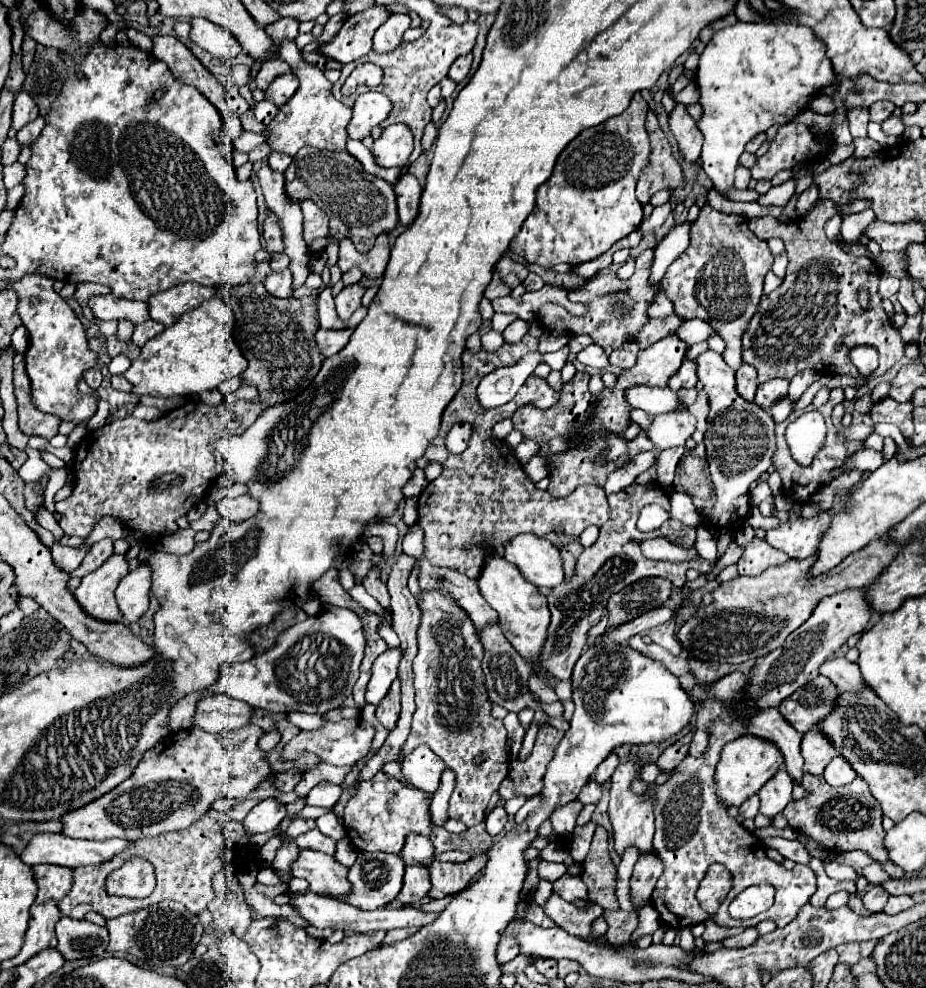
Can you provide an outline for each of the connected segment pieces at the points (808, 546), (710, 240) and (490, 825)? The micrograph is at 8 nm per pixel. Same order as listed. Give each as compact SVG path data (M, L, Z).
M836 497L834 507L830 511L822 511L818 517L812 519L794 519L794 521L786 521L780 523L776 529L766 531L766 541L774 547L784 551L790 559L806 559L810 555L814 555L824 531L828 529L828 523L832 519L832 513L836 513L838 509L842 509L842 505L846 505L846 497Z
M704 205L698 221L692 223L688 249L668 267L662 279L662 289L672 301L678 317L698 317L726 341L722 357L732 369L742 365L740 337L758 307L764 275L770 271L772 261L774 257L768 249L768 243L758 239L748 229L748 217L726 215L710 205Z
M494 807L494 811L492 811L492 813L488 815L488 819L486 819L486 831L488 831L492 837L500 835L502 829L504 829L504 825L506 825L506 821L508 821L508 815L506 815L504 807Z

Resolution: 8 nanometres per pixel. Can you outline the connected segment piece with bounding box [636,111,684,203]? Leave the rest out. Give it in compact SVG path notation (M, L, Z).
M654 111L646 117L646 129L650 133L650 165L640 173L640 181L636 185L636 197L640 203L648 203L648 199L660 189L672 189L676 185L684 185L684 175L678 161L672 155L668 139L664 137Z

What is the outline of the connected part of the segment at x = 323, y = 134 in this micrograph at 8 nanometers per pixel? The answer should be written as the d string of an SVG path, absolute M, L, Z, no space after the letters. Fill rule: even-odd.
M294 41L282 43L280 57L292 65L294 75L300 81L300 87L294 93L294 97L286 105L280 107L276 119L268 127L270 129L270 141L268 141L270 149L286 153L290 157L294 157L298 153L298 149L302 149L304 145L312 145L312 147L328 149L328 151L344 151L346 141L348 141L346 127L350 123L352 109L334 99L332 83L324 77L324 73L318 67L304 63L302 51L296 47Z

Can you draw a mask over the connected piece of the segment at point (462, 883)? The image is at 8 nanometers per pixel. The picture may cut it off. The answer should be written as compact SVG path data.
M480 853L466 863L442 863L432 859L428 865L430 881L432 881L432 889L428 897L444 899L448 895L460 893L472 881L472 877L476 877L484 869L486 859L488 859L486 853Z

